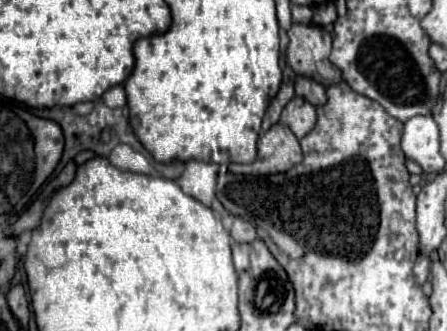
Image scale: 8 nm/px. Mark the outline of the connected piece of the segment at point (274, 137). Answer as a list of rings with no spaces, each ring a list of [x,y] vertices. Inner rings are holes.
[[[274,125],[258,139],[258,159],[248,165],[232,163],[232,173],[244,175],[272,175],[286,173],[302,161],[302,149],[294,133],[286,125]]]

